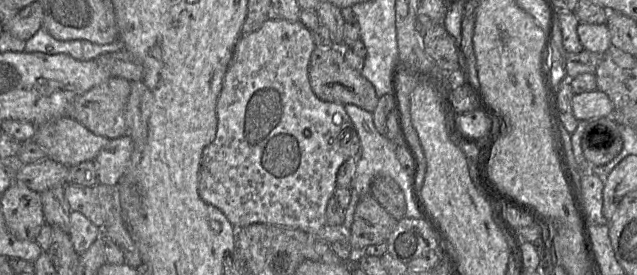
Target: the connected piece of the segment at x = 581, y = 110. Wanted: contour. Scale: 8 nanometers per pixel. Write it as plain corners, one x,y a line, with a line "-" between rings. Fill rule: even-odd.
600,90
574,94
571,102
574,117
580,120
612,116
614,106
607,94

